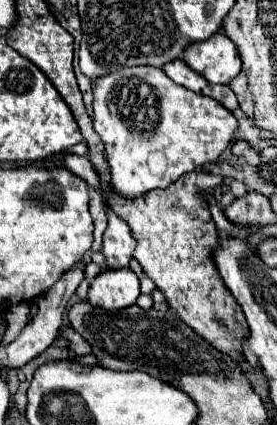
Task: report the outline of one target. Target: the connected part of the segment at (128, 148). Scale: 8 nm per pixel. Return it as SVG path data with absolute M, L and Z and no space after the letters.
M125 67L95 79L93 109L95 131L103 139L111 165L111 185L117 193L123 193L123 197L139 197L151 189L163 189L183 173L217 161L237 133L237 119L219 101L177 85L157 67Z

